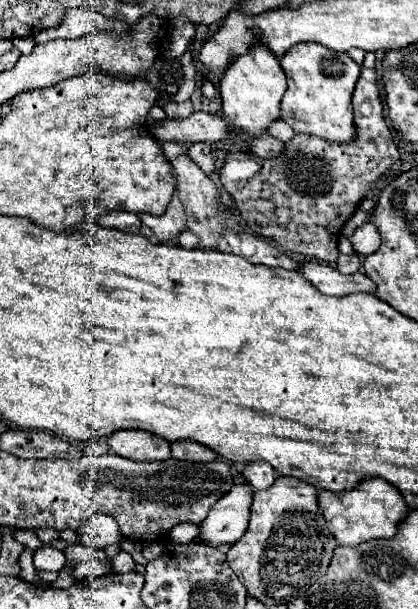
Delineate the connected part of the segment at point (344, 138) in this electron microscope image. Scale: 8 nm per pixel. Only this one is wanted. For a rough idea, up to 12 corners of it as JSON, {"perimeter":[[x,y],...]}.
{"perimeter":[[311,42],[281,58],[281,120],[349,144],[359,66]]}

